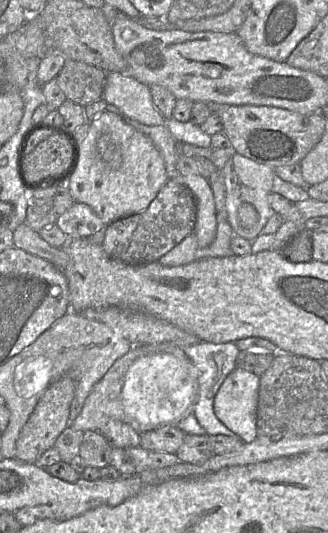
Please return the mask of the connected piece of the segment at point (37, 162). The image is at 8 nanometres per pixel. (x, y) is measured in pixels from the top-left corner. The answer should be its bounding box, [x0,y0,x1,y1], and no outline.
[24,134,71,181]

